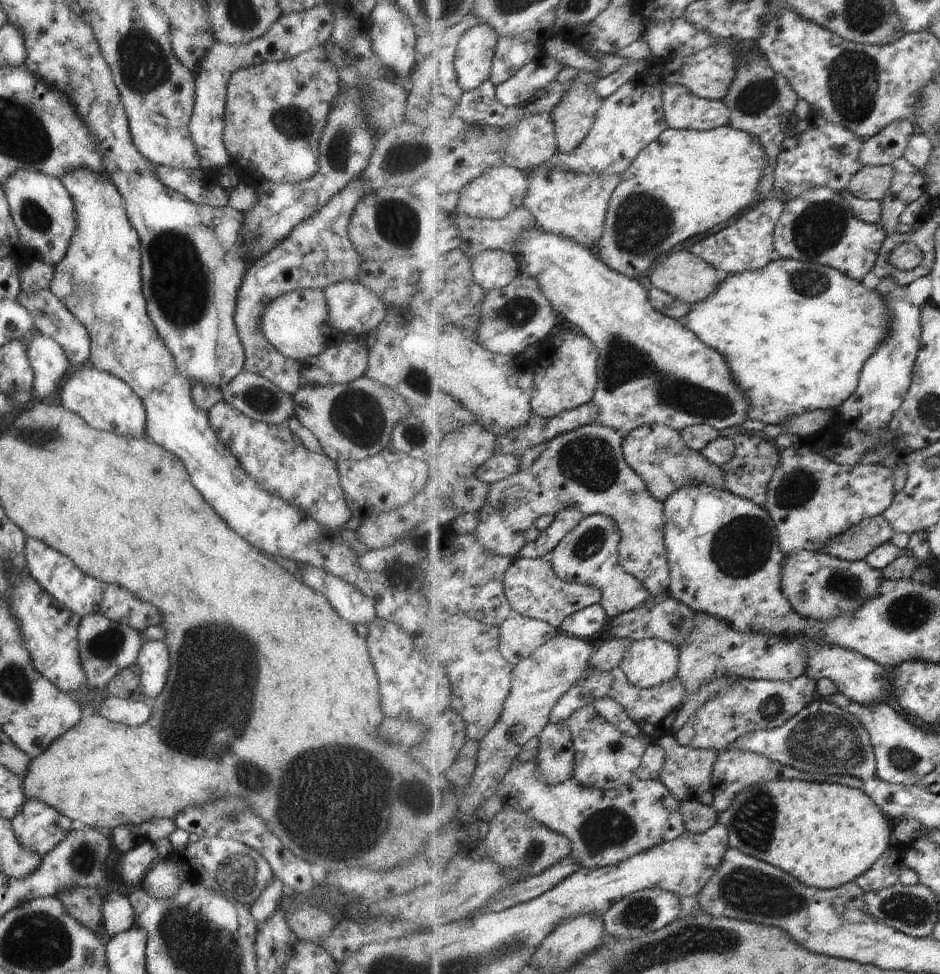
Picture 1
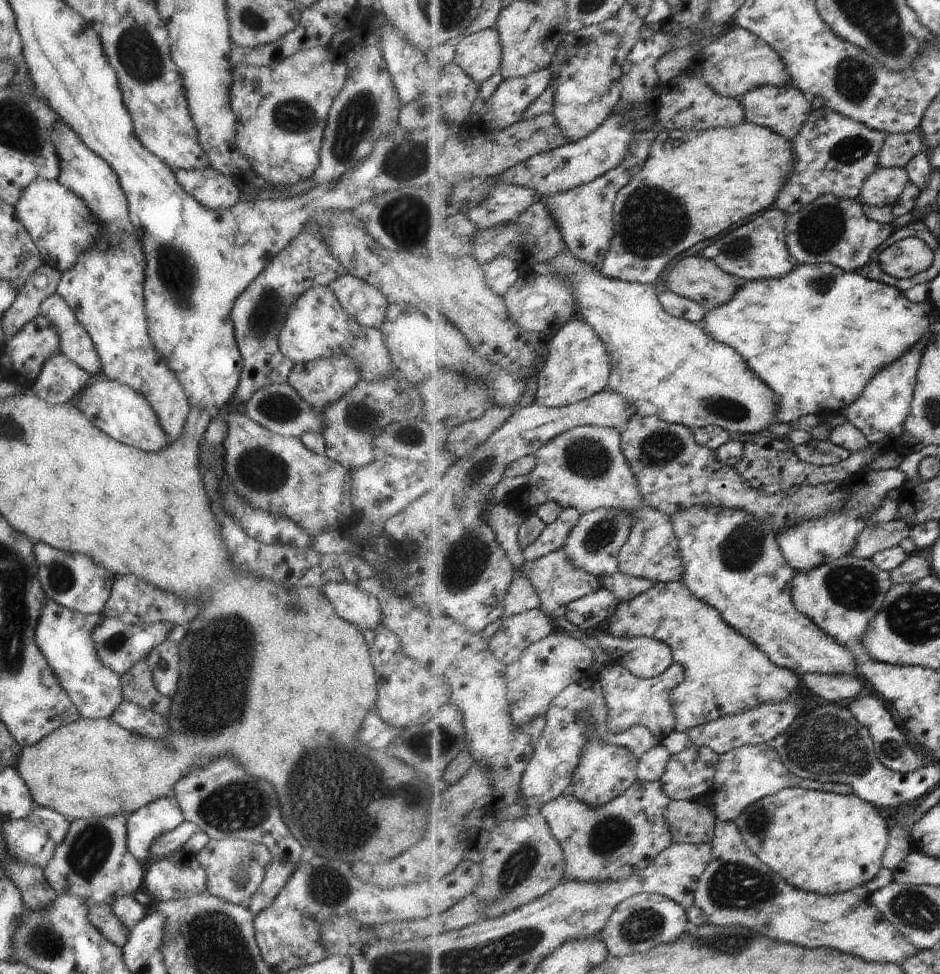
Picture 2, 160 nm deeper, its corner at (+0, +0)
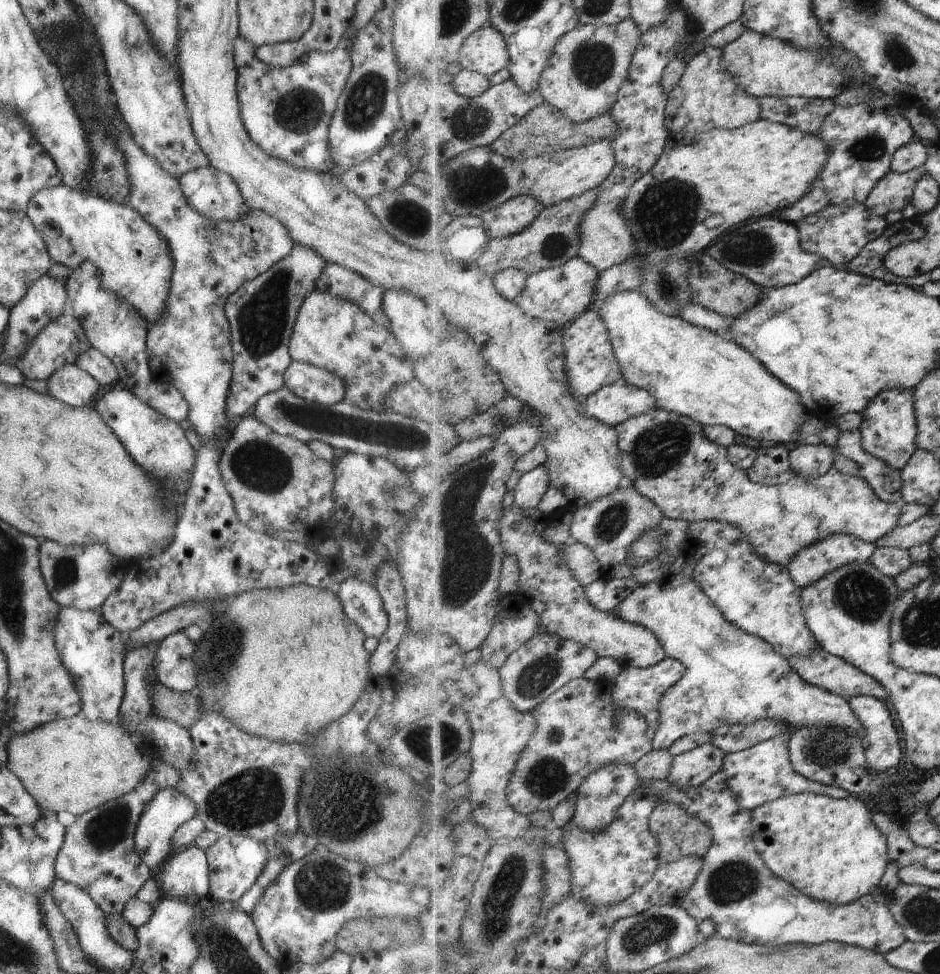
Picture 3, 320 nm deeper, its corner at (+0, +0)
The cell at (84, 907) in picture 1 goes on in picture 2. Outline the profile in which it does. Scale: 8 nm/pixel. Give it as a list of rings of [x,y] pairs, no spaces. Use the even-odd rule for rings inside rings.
[[[88,901],[89,922],[105,937],[105,940],[116,944],[119,948],[125,944],[128,928],[125,928],[113,914],[111,907],[106,904]]]

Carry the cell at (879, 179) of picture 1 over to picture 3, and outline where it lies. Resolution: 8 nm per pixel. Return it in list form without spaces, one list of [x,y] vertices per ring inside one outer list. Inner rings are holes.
[[[919,169],[899,173],[891,170],[876,188],[873,188],[869,199],[864,203],[878,216],[887,216],[889,212],[903,211],[907,204],[913,203],[915,186],[923,178]]]

